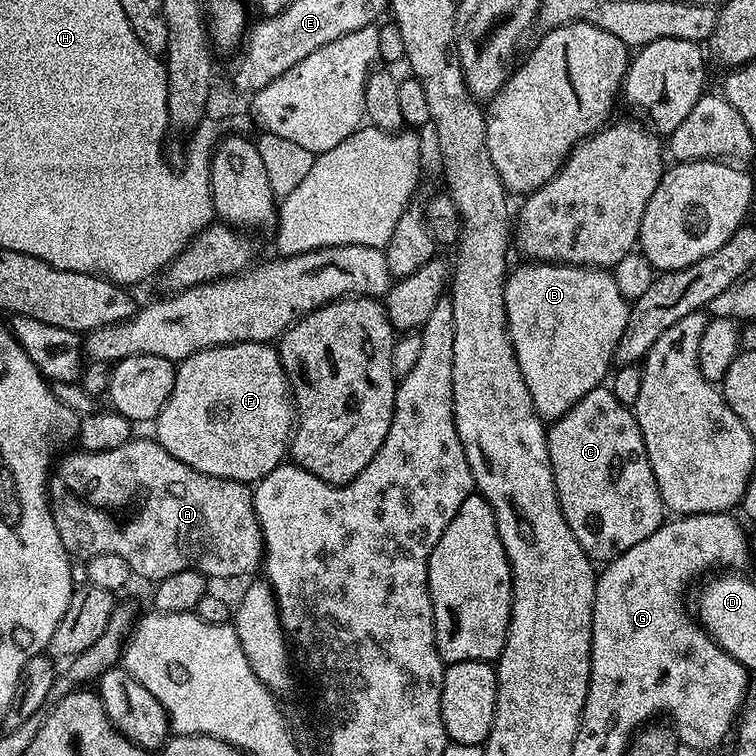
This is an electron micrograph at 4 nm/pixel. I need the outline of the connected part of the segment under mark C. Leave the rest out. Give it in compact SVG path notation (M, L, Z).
M611 387L590 390L590 394L566 410L559 420L551 421L547 433L550 466L566 526L570 526L574 538L578 538L593 561L613 560L620 553L630 550L630 546L638 546L642 538L650 538L654 530L666 523L666 509L658 494L658 482L654 482L654 470L650 470L650 458L642 442L642 430L636 421L635 411L629 405L618 402Z

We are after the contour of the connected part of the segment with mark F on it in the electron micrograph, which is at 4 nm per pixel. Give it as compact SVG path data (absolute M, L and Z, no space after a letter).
M238 342L190 354L176 364L174 390L156 415L154 427L154 438L165 450L202 474L247 485L270 474L285 463L294 435L294 401L279 351L271 343Z

